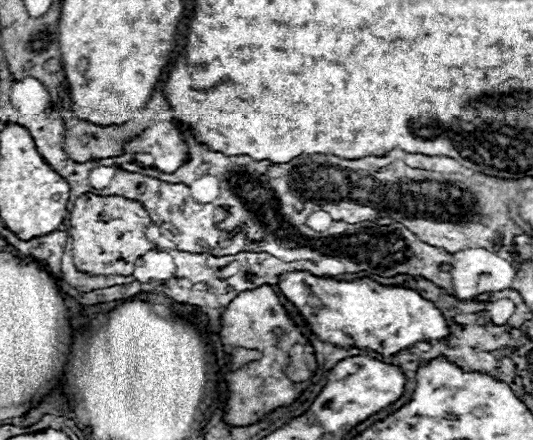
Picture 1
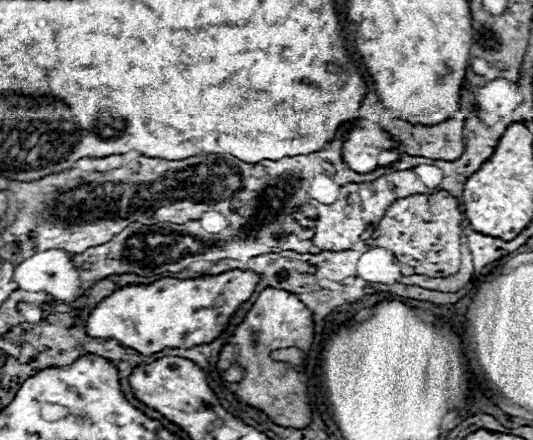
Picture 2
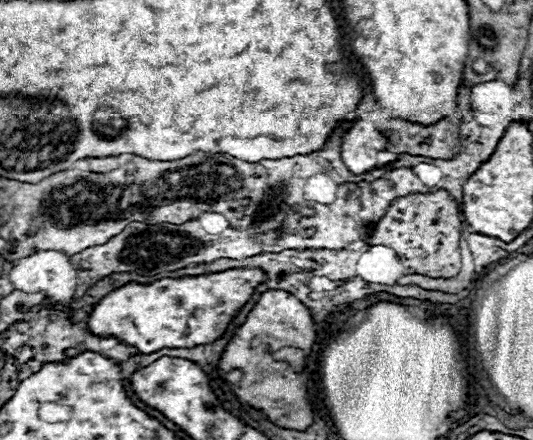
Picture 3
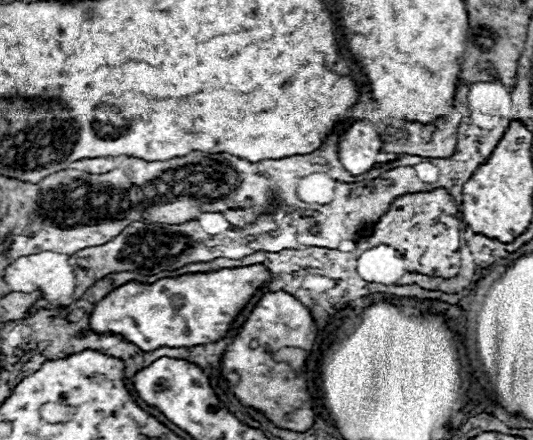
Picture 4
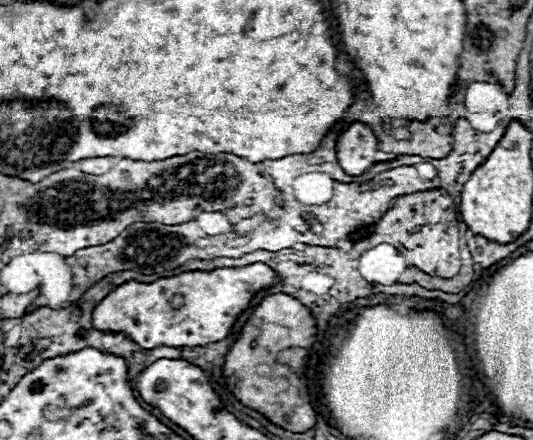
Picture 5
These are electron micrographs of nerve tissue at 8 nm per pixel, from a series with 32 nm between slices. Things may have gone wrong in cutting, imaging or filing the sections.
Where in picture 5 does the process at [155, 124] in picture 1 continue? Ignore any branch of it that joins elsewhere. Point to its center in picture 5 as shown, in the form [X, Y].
[357, 148]

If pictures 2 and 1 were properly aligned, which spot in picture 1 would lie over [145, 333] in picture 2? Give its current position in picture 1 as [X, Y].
[387, 333]

